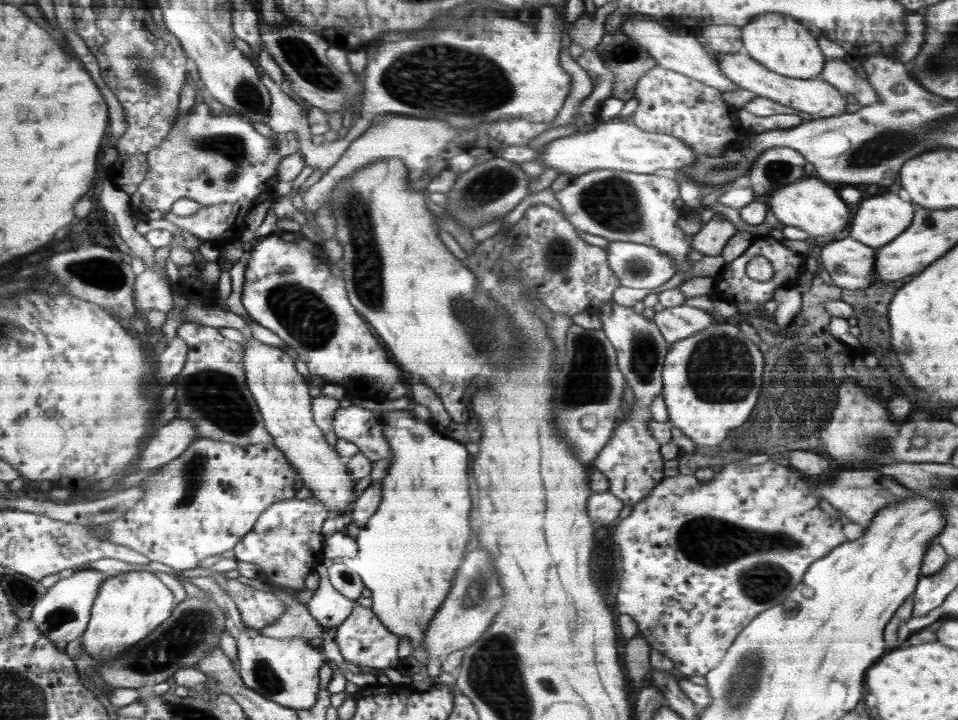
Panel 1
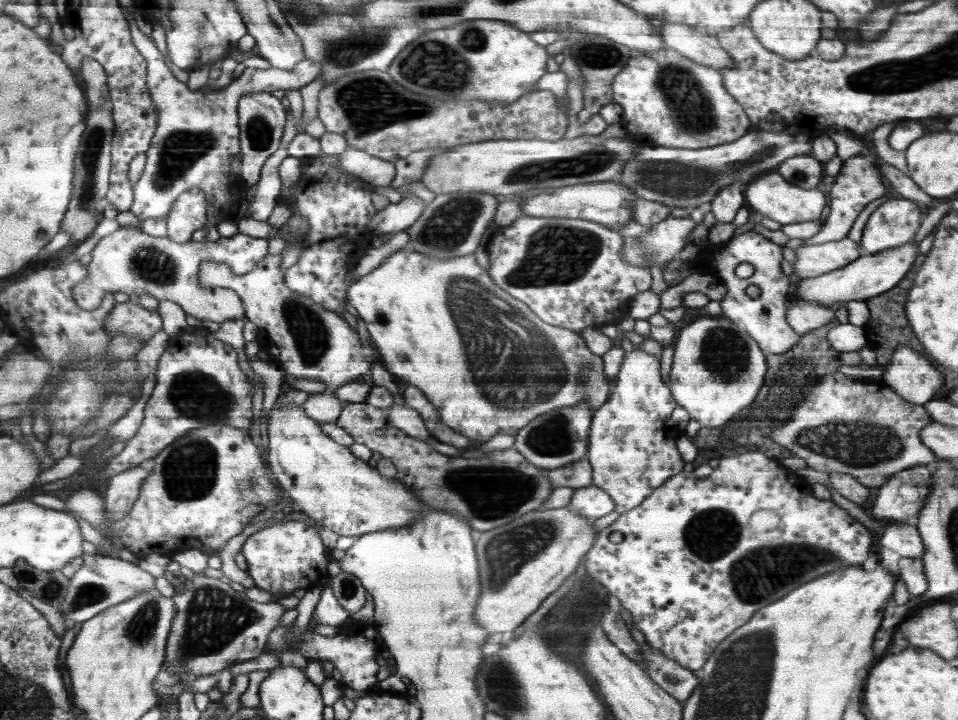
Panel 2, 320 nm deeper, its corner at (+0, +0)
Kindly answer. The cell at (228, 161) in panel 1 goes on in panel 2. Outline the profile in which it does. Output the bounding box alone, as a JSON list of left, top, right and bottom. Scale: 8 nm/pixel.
[122,9,320,224]

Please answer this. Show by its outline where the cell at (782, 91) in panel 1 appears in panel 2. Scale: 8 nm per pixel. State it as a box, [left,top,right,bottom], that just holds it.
[659,22,733,70]

